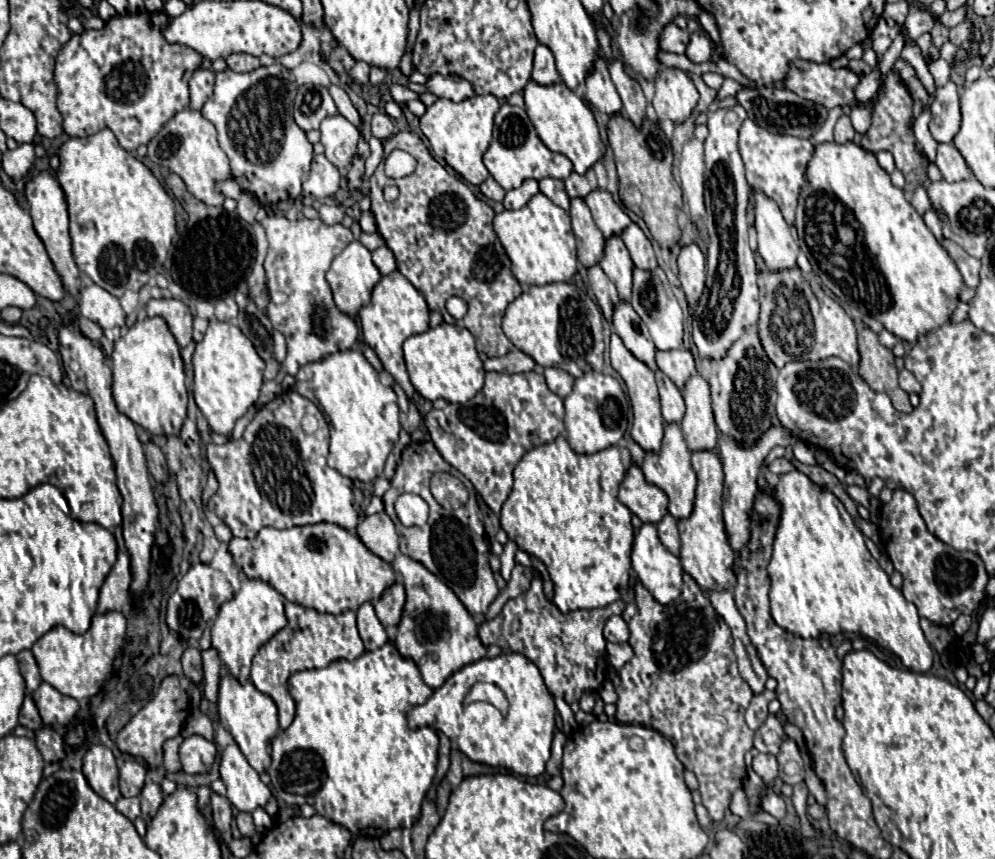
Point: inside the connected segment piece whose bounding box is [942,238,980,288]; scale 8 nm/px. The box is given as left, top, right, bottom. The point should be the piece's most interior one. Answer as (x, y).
(969, 267)

